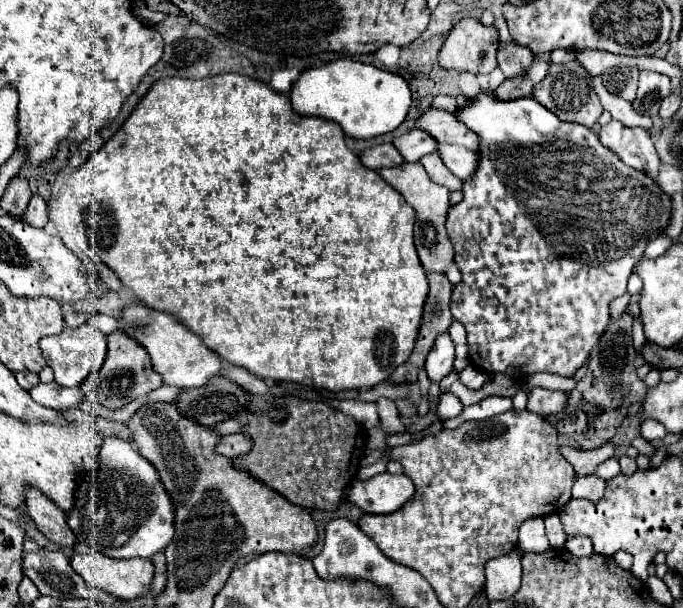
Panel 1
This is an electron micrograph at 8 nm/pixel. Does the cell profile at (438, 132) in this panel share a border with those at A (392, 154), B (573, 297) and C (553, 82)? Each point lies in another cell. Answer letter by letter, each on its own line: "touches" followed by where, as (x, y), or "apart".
A: apart
B: touches (470, 130)
C: apart

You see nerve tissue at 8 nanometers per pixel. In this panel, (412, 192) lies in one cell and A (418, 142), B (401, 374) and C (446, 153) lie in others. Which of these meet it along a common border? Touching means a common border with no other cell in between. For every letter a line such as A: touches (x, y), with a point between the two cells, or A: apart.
A: touches (411, 161)
B: touches (435, 271)
C: apart

